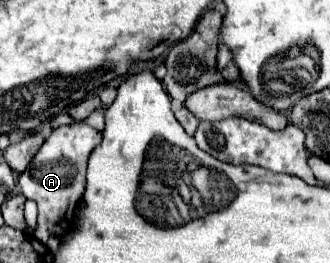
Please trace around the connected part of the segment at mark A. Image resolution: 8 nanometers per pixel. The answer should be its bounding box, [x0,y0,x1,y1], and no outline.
[18,126,102,244]

